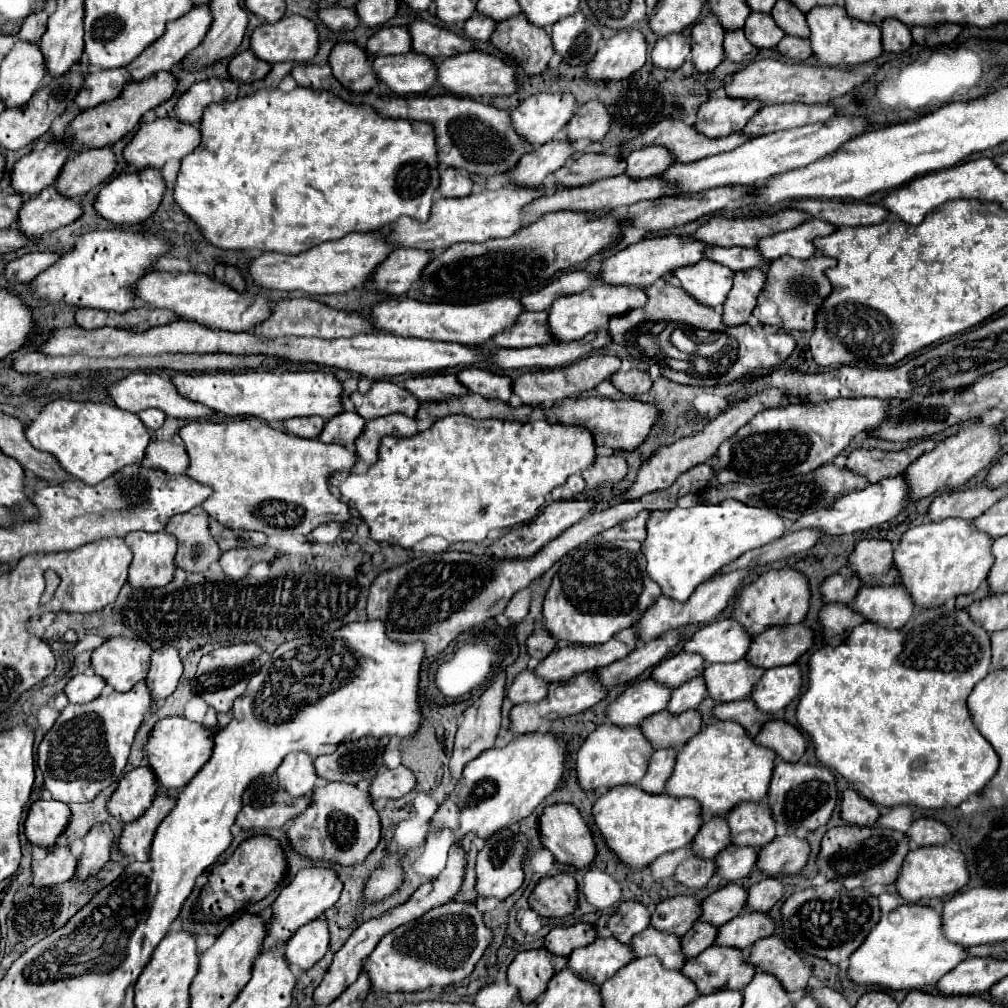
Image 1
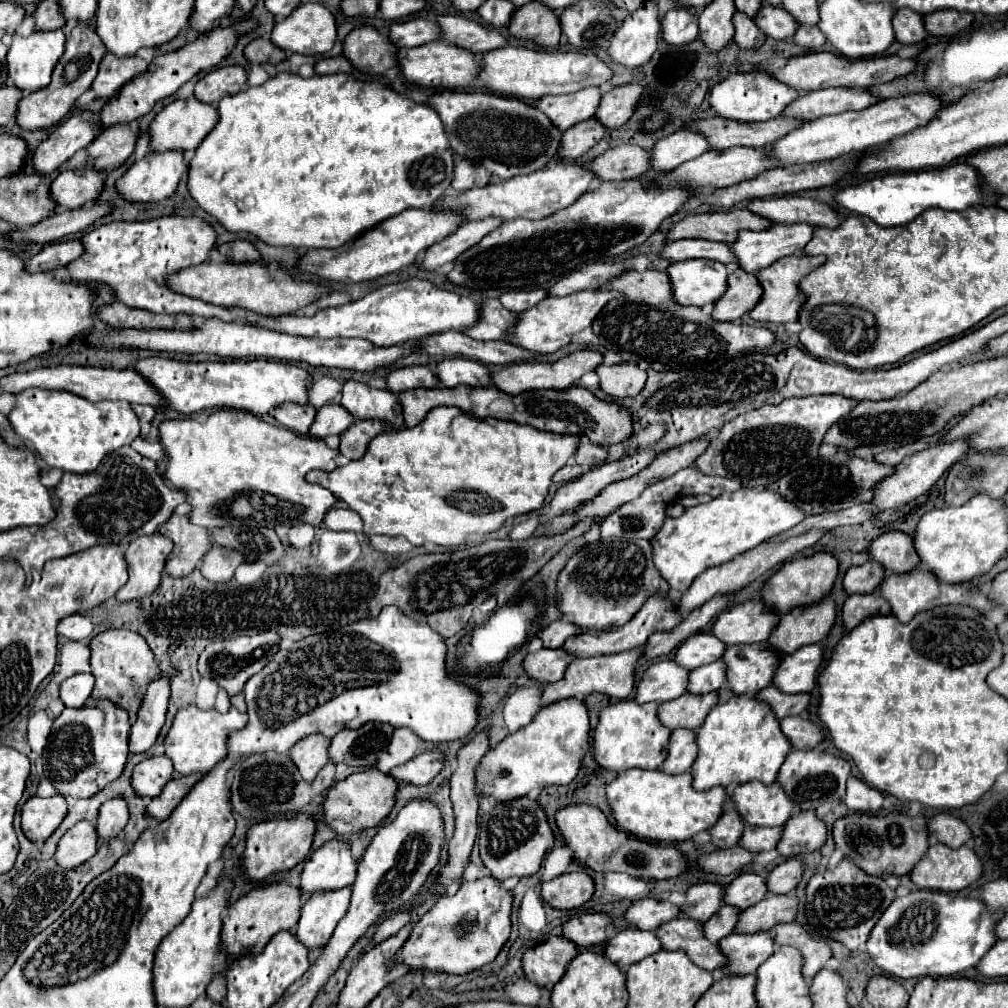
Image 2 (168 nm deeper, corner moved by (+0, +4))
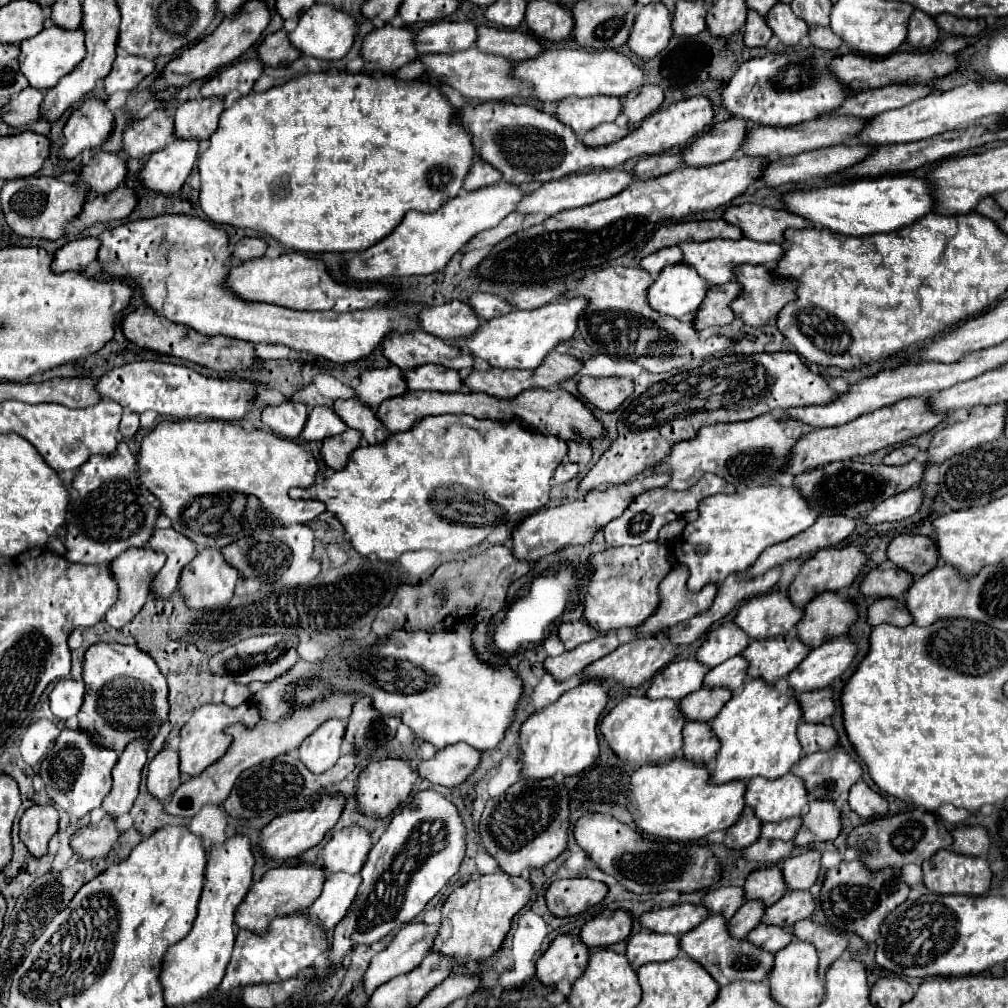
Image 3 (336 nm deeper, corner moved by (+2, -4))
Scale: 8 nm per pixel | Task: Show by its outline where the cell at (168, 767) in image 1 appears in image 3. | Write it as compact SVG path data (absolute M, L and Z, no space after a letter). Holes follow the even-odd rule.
M243 703L239 707L227 707L227 705L201 705L199 709L193 711L191 719L181 727L181 743L179 743L179 769L183 775L195 777L203 773L211 763L215 763L219 757L225 755L227 747L231 745L233 737L227 733L227 727L233 723L243 723L243 725L253 725L259 721L257 707L255 703Z

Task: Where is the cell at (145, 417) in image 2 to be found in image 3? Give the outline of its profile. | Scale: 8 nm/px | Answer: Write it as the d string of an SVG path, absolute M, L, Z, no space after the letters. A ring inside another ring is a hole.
M125 413L121 419L121 429L119 429L123 439L133 437L137 433L137 429L139 429L139 415L137 413Z

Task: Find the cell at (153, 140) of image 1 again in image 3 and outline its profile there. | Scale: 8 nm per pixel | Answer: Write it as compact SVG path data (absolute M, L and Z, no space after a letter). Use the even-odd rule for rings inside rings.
M209 97L201 101L187 101L175 111L175 137L177 139L197 139L205 141L215 133L219 125L219 115L223 111L223 101L219 97Z

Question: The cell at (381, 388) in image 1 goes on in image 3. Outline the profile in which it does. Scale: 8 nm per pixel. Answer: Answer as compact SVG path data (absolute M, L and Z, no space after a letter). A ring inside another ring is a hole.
M357 397L337 399L333 407L335 407L335 413L347 423L347 427L363 433L363 439L369 445L383 443L389 437L385 425L377 417L377 413L367 403L363 403L361 399L357 399Z

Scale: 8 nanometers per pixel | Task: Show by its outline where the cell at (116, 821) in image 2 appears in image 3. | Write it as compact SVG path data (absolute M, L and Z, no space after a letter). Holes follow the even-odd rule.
M147 737L145 741L131 741L119 755L117 765L113 767L113 789L109 797L105 797L103 801L103 809L113 819L127 813L133 807L133 801L139 793L141 769L147 763L149 745L151 739Z

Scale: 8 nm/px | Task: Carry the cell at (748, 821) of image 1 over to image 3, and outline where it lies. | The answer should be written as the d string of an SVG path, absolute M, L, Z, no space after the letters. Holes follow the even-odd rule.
M787 773L775 781L755 777L747 783L745 805L751 807L753 813L757 815L757 819L761 819L763 823L779 823L779 821L785 821L789 817L799 817L805 803L807 803L807 791L803 787L803 783L799 781L799 777L795 777L791 773Z

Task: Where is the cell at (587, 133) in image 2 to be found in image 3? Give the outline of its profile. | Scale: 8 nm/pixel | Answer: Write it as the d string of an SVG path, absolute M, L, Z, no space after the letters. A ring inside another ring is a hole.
M603 123L603 125L591 129L589 133L585 133L581 137L581 141L583 141L583 145L589 145L589 147L601 147L601 145L609 145L625 135L627 135L627 129L621 129L615 123Z

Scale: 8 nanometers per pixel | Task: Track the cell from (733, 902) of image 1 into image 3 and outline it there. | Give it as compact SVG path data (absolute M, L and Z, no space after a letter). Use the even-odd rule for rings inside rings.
M771 865L771 867L765 867L765 869L753 871L747 877L743 891L745 891L745 901L755 899L755 901L763 901L765 907L773 905L777 899L781 899L783 891L785 891L781 867Z

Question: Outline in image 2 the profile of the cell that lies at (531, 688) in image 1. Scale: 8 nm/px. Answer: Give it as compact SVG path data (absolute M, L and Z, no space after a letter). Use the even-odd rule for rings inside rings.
M541 649L525 657L525 671L531 679L539 683L553 683L559 681L567 669L567 665L575 659L575 653L559 649Z

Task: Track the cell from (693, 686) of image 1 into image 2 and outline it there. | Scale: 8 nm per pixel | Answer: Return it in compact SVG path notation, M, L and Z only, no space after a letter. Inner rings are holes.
M713 661L709 665L701 665L691 671L689 675L689 687L687 691L691 693L711 693L717 691L719 687L727 685L725 677L725 661Z

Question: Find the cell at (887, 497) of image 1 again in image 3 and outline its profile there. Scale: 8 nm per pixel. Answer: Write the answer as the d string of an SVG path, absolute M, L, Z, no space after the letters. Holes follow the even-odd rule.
M1007 403L977 405L971 409L971 413L965 421L957 421L953 425L947 425L945 429L937 431L929 449L927 449L927 459L925 459L927 469L939 467L943 461L947 461L949 457L955 457L957 453L963 453L965 449L973 449L977 445L983 445L983 443L989 443L989 441L995 441L997 437L1001 437L1003 427L1005 427L1005 409L1007 409Z

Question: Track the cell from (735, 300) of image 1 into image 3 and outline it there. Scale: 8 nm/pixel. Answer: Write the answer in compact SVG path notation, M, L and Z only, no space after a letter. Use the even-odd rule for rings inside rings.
M737 281L725 283L725 285L715 285L709 289L705 301L701 303L701 309L697 311L695 317L695 327L705 329L711 325L729 325L735 315L731 311L731 301L741 295L741 285Z

